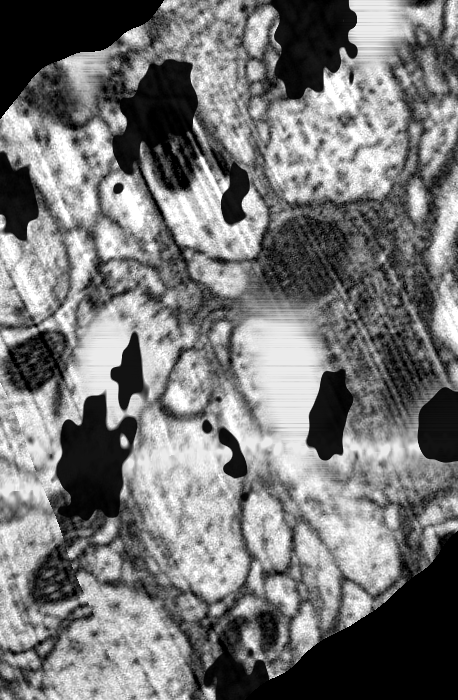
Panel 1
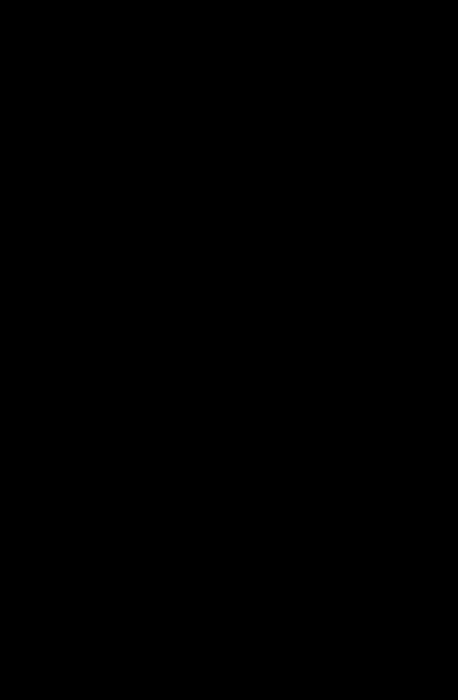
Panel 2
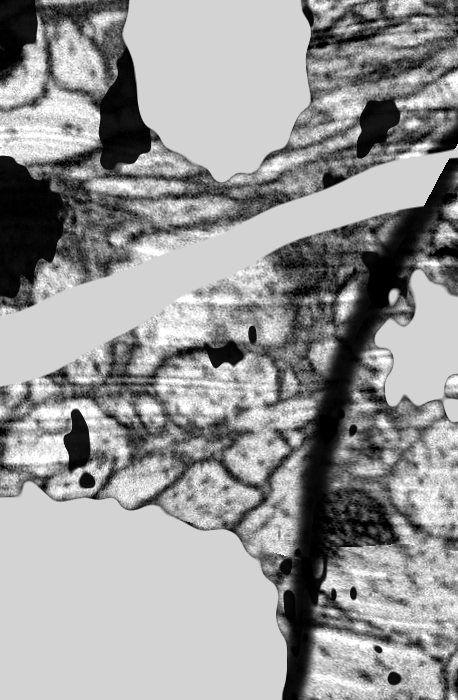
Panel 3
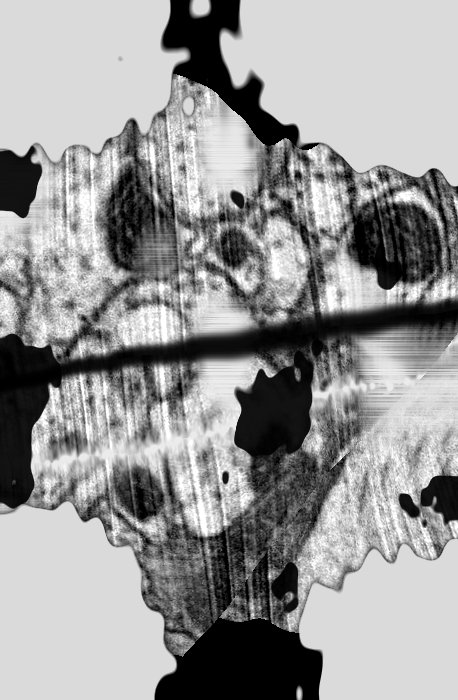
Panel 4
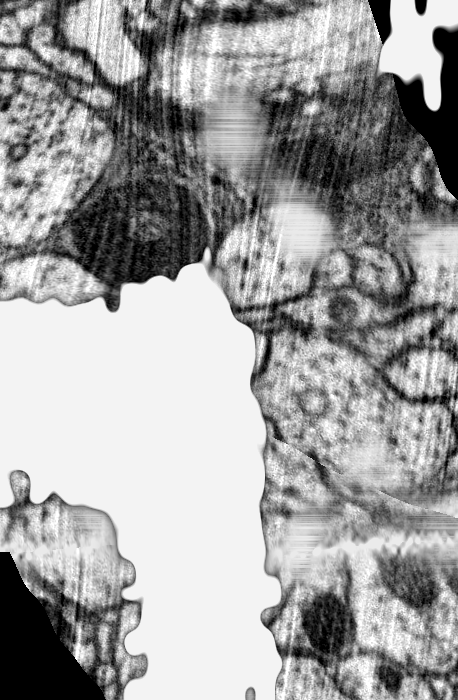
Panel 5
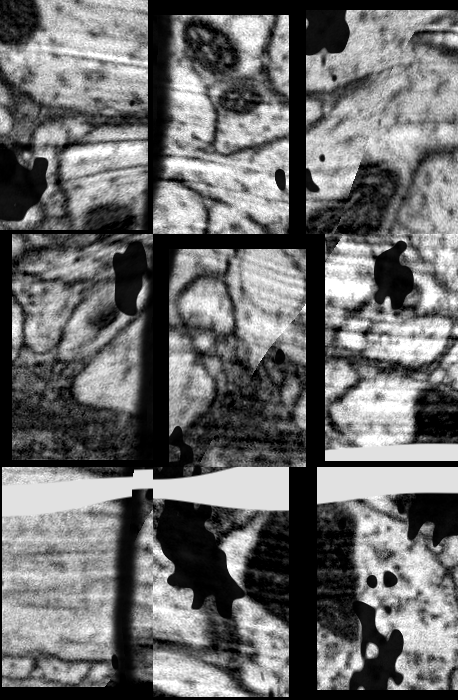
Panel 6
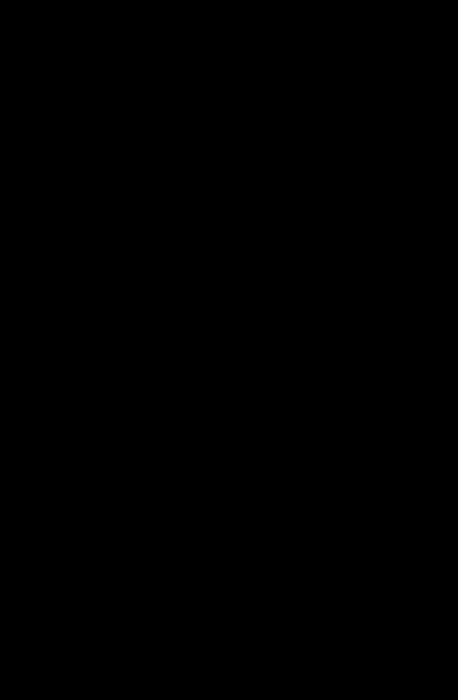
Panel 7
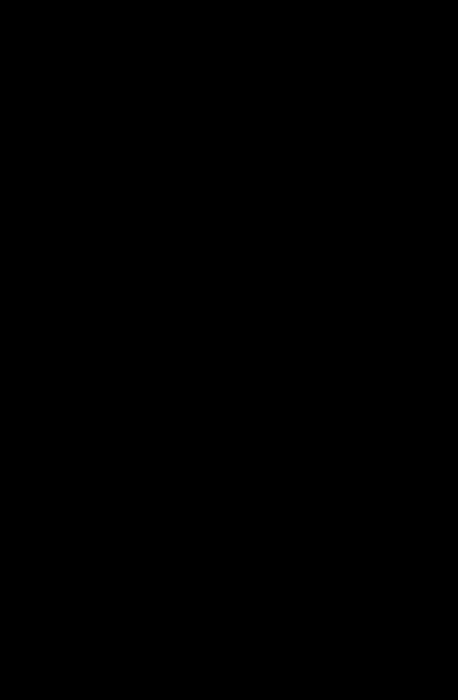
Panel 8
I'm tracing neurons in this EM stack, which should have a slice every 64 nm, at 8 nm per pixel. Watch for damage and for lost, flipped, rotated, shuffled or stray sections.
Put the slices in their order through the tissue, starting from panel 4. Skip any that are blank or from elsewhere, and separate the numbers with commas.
4, 6, 5, 1, 3

